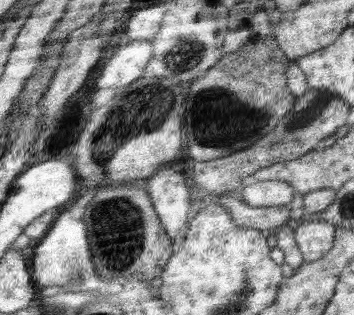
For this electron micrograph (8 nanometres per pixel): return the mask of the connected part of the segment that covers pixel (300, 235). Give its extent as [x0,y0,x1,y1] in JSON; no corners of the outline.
[294,221,335,263]

